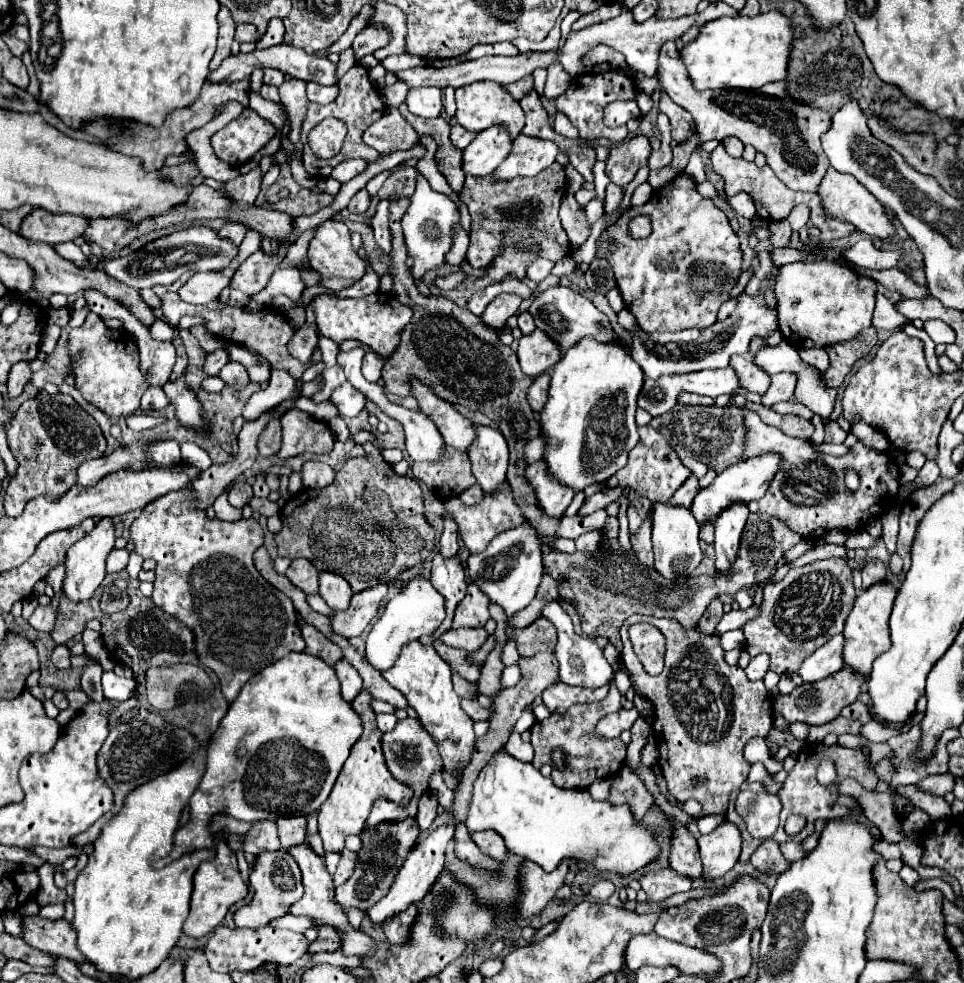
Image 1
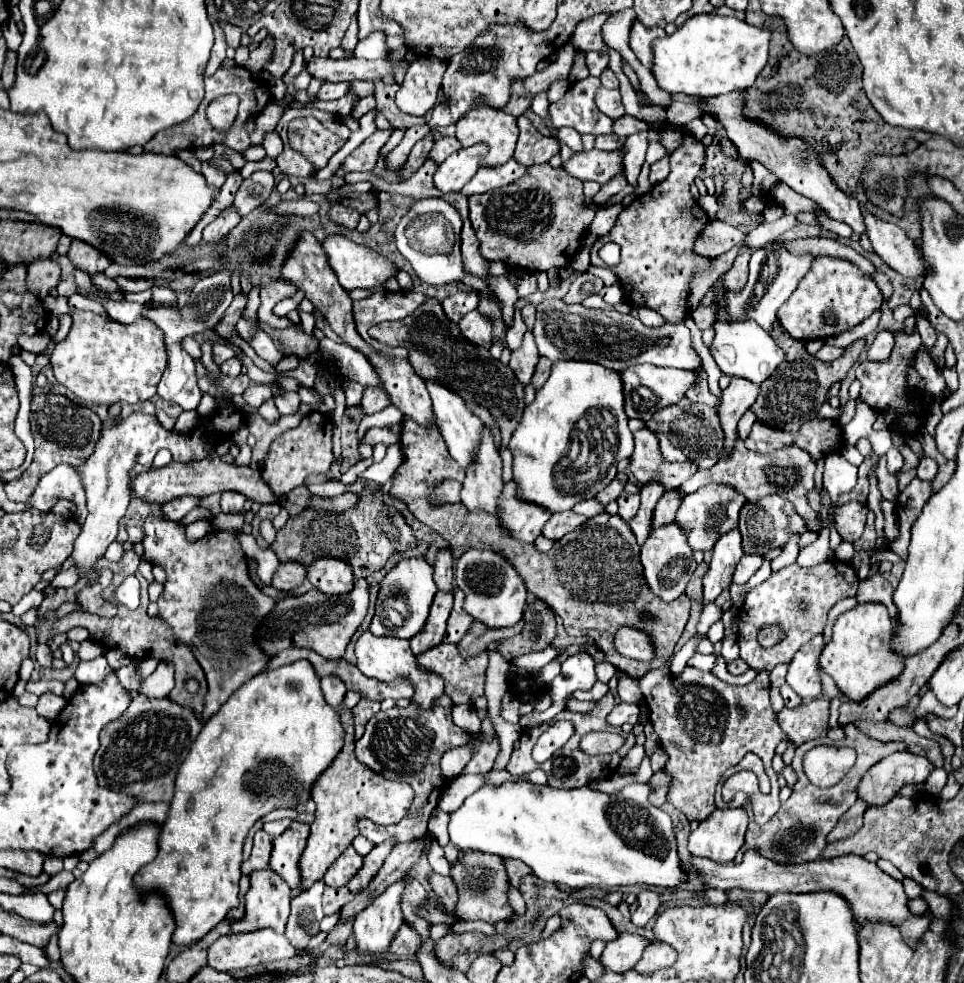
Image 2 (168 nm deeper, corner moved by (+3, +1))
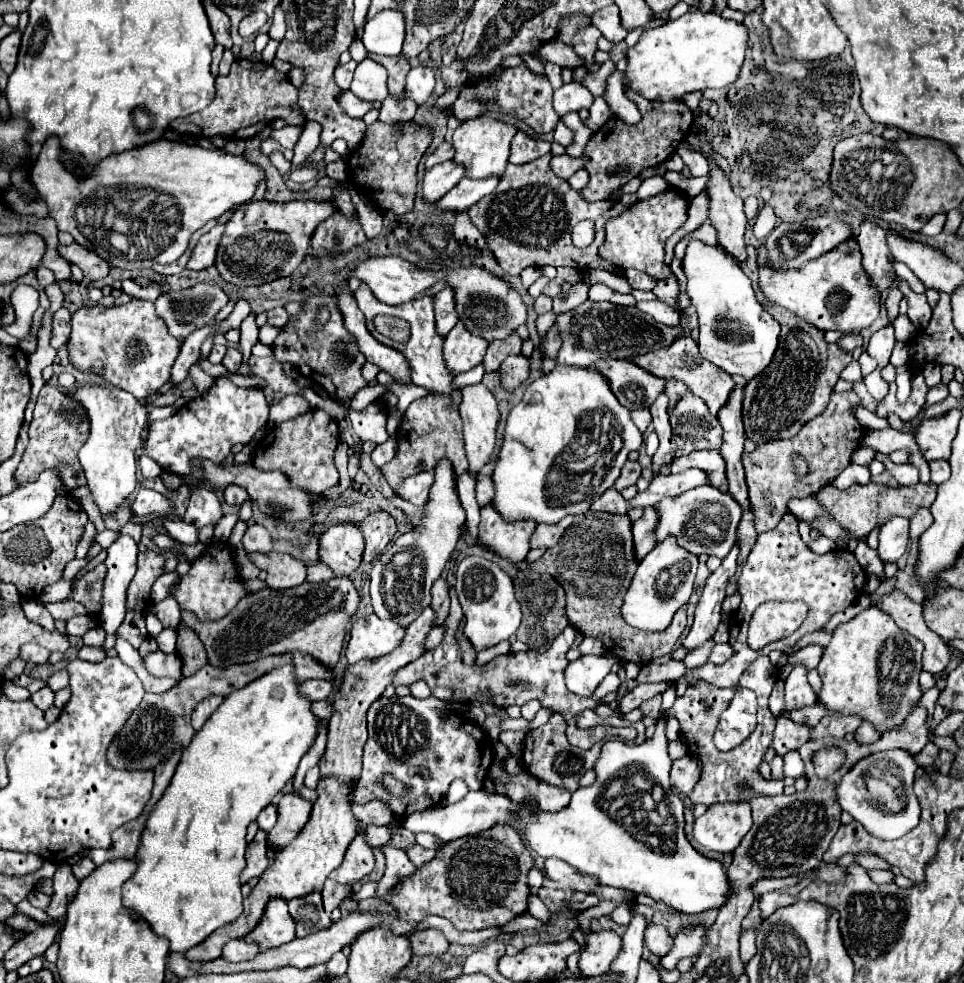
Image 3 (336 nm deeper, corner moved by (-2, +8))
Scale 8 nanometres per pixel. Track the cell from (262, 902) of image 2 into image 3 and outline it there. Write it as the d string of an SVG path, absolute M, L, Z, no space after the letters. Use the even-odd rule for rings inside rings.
M271 900L259 926L245 938L249 942L255 942L259 946L259 952L291 942L295 938L295 922L287 910L287 900Z

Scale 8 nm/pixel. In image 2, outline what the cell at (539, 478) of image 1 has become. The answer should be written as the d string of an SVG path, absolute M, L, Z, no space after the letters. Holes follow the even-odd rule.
M514 481L506 483L506 491L502 491L502 525L520 541L532 543L542 527L550 521L552 513L536 503L518 499L518 485Z

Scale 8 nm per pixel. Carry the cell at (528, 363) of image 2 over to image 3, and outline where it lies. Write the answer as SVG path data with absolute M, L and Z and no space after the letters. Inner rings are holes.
M521 354L519 356L509 356L501 364L499 374L501 374L501 386L507 392L513 392L519 384L523 384L529 378L529 360Z

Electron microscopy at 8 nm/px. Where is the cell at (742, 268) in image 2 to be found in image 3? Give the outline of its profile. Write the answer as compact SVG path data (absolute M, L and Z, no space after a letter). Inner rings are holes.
M749 246L749 260L747 264L741 264L741 270L749 276L753 282L753 290L757 300L765 306L765 310L781 324L781 334L779 334L779 348L773 356L773 362L757 374L753 380L747 382L745 392L743 392L743 426L745 426L745 436L753 444L765 444L771 440L783 440L783 438L793 438L803 424L807 424L811 418L819 416L827 404L829 396L833 392L835 382L839 380L843 368L857 360L863 352L863 348L845 352L837 344L827 344L825 334L815 328L813 324L807 324L793 312L785 308L777 308L775 304L767 302L763 292L757 288L757 262L755 262L755 248Z

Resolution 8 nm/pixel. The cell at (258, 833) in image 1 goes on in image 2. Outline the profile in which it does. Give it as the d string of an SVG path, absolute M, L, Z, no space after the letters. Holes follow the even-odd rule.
M260 829L254 835L254 849L252 849L250 859L242 863L242 873L250 875L252 871L266 869L270 863L270 855L272 855L272 839L270 835L266 835L264 829Z

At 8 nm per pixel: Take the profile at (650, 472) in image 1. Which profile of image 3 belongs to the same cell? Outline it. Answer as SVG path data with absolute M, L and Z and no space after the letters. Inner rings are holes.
M701 450L701 452L691 452L689 456L677 458L677 462L671 464L673 472L685 472L687 468L701 468L707 478L709 486L727 492L727 476L725 476L725 462L723 456L717 450Z

